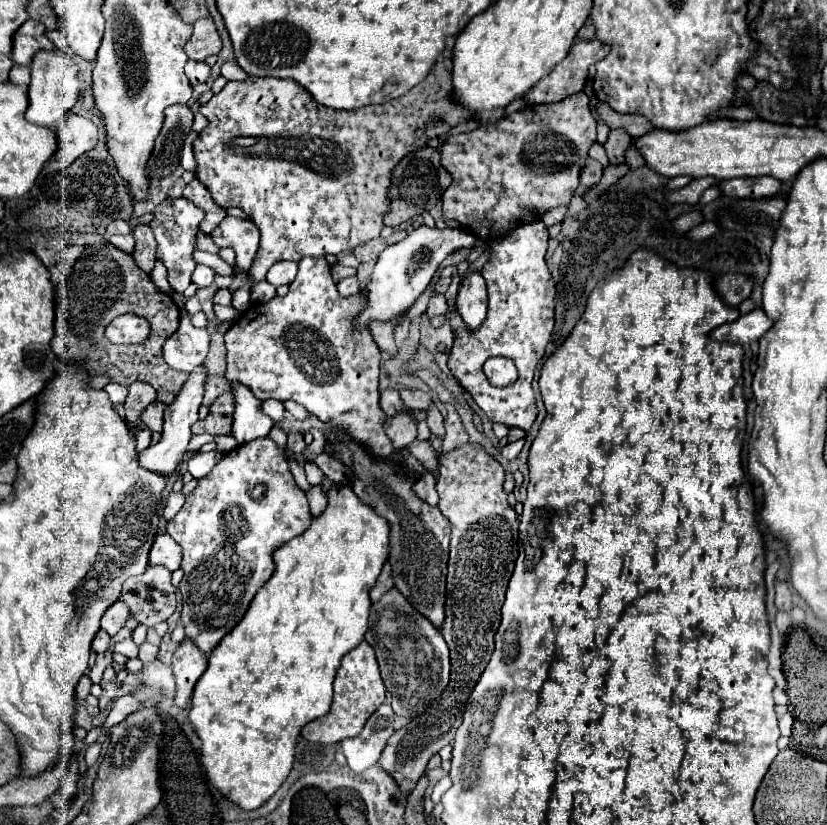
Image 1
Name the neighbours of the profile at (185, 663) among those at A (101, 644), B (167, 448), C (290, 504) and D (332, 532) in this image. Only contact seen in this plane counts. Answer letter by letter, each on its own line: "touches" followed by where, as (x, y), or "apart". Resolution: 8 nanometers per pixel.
A: apart
B: apart
C: touches (196, 647)
D: touches (197, 681)

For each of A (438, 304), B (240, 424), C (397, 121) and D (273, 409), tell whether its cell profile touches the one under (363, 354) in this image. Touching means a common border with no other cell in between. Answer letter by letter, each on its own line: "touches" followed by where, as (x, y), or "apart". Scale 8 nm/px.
A: apart
B: touches (246, 386)
C: touches (310, 256)
D: touches (273, 398)

